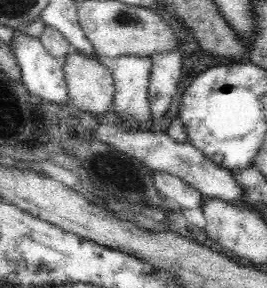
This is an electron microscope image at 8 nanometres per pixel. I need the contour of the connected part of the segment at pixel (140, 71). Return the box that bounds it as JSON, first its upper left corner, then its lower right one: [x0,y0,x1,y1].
[113,56,151,126]

